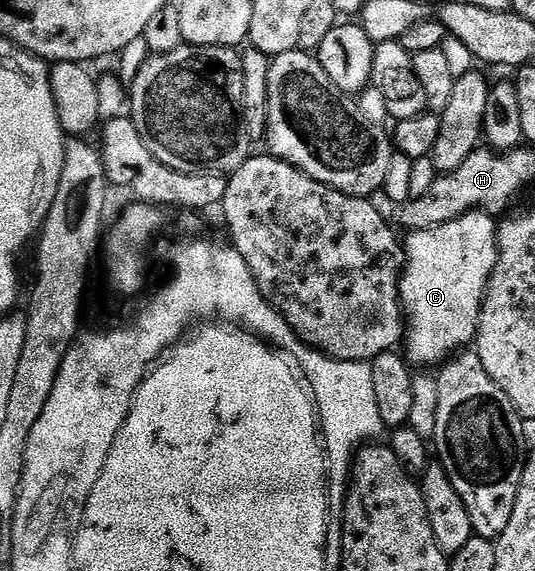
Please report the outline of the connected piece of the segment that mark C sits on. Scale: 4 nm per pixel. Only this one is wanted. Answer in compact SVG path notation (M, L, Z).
M468 211L460 219L433 229L410 232L406 237L403 276L399 282L399 301L405 308L405 355L416 368L431 369L427 367L442 364L448 357L475 342L483 295L499 260L497 223L485 211Z

